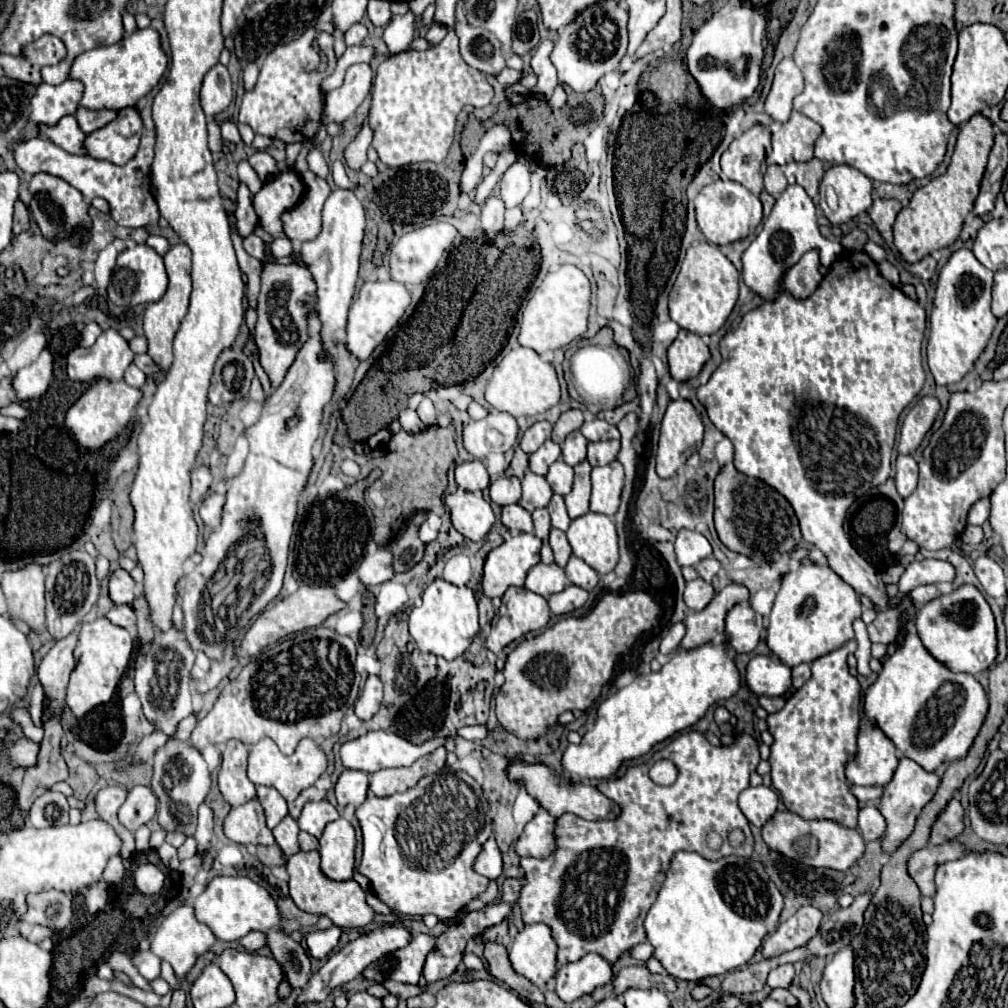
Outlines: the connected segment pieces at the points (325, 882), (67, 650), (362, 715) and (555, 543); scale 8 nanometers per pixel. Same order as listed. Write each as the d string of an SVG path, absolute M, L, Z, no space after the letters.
M299 851L291 855L285 863L285 869L289 873L289 893L295 905L301 911L315 913L315 915L327 915L337 927L341 929L353 929L353 927L365 927L373 921L375 911L365 903L365 891L359 887L357 881L331 881L325 877L319 869L319 853L317 851Z
M71 633L69 637L57 641L51 651L43 657L39 663L37 675L45 691L45 705L43 705L43 717L41 723L45 723L51 717L63 717L65 713L65 695L67 695L67 683L69 675L75 667L73 649L77 645L77 633Z
M369 675L365 681L365 687L363 687L363 691L355 703L355 715L361 721L369 721L379 711L381 699L383 699L381 679L377 675Z
M551 529L549 545L551 545L551 549L553 549L555 563L557 563L559 567L565 567L565 563L567 563L569 557L571 557L571 547L569 547L569 541L567 541L565 533L559 531L559 529Z

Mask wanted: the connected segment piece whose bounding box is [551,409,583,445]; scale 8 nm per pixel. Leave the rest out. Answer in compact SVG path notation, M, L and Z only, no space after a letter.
M567 409L565 413L561 413L561 417L557 419L557 423L553 425L551 439L561 445L561 443L565 441L565 437L567 437L571 431L579 429L581 425L583 425L583 413L581 413L579 409Z

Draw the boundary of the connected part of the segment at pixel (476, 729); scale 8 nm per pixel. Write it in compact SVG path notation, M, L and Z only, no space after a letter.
M484 725L465 726L457 731L457 735L472 741L486 738L487 733L487 728Z

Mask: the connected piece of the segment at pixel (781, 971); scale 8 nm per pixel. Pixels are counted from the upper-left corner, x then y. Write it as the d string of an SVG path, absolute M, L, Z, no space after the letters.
M785 963L785 965L775 967L775 969L769 973L767 983L769 983L773 989L775 989L775 987L789 987L791 981L793 981L793 975L795 975L793 965L791 965L791 963Z

